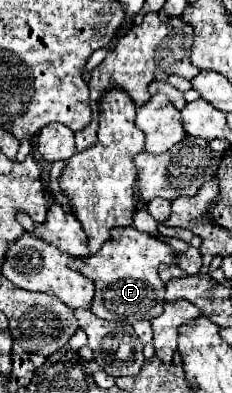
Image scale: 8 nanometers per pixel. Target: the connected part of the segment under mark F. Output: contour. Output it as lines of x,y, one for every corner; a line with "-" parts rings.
115,228
113,238
101,246
99,254
71,262
71,268
95,282
95,300
91,312
105,320
153,320
163,312
165,282
157,276
161,264
175,264
175,252
167,242
135,228

